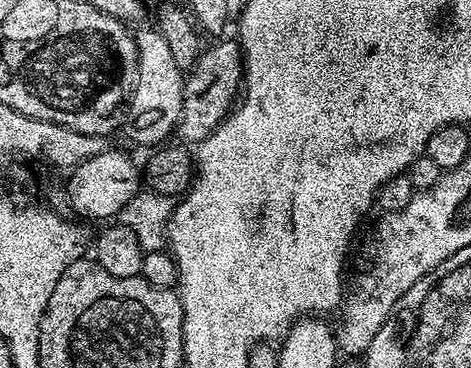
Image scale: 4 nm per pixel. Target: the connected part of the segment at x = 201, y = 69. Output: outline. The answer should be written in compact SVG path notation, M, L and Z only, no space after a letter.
M238 41L219 42L216 46L208 45L204 49L183 84L183 107L174 132L174 137L180 143L204 142L225 121L240 97L244 69L243 49Z

